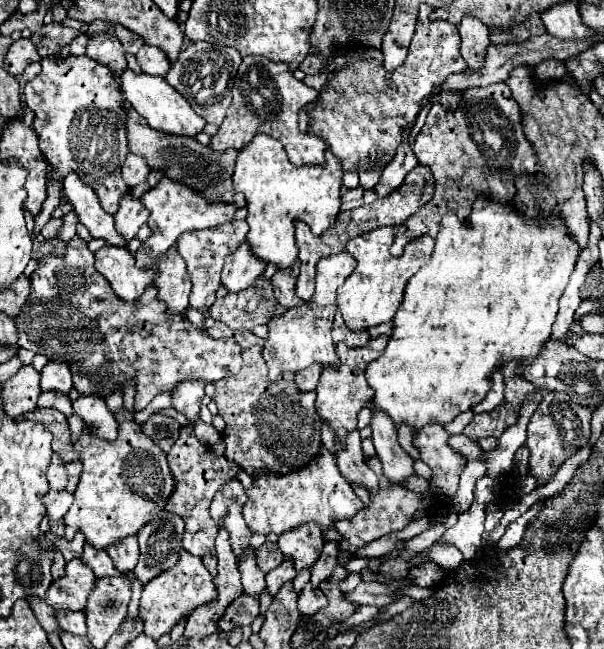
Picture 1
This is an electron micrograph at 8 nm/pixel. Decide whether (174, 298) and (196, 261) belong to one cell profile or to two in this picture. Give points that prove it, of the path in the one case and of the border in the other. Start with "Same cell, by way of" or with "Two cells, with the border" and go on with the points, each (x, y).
Two cells, with the border (176, 245), (180, 257), (183, 257), (183, 260), (186, 262), (186, 271), (192, 284), (189, 296), (190, 307)

